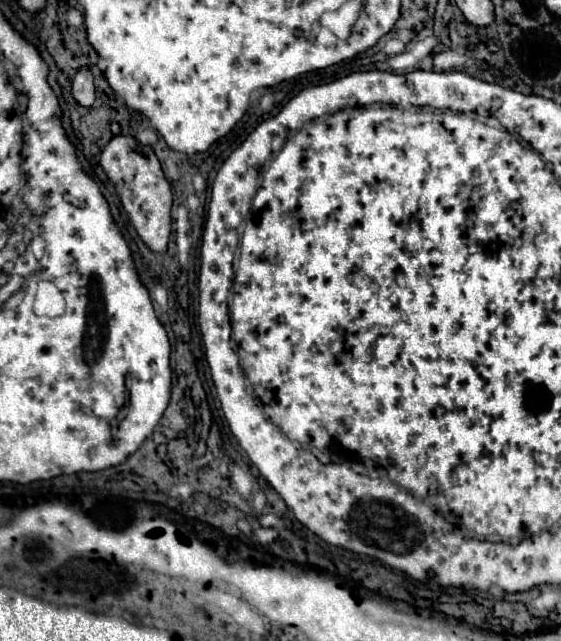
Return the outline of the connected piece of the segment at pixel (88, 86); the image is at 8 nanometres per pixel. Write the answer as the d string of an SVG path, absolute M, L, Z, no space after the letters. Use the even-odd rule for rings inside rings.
M83 68L83 70L79 70L75 74L71 92L73 92L73 98L79 102L79 106L85 106L85 108L93 106L93 102L95 102L95 86L93 86L93 74L87 68Z

